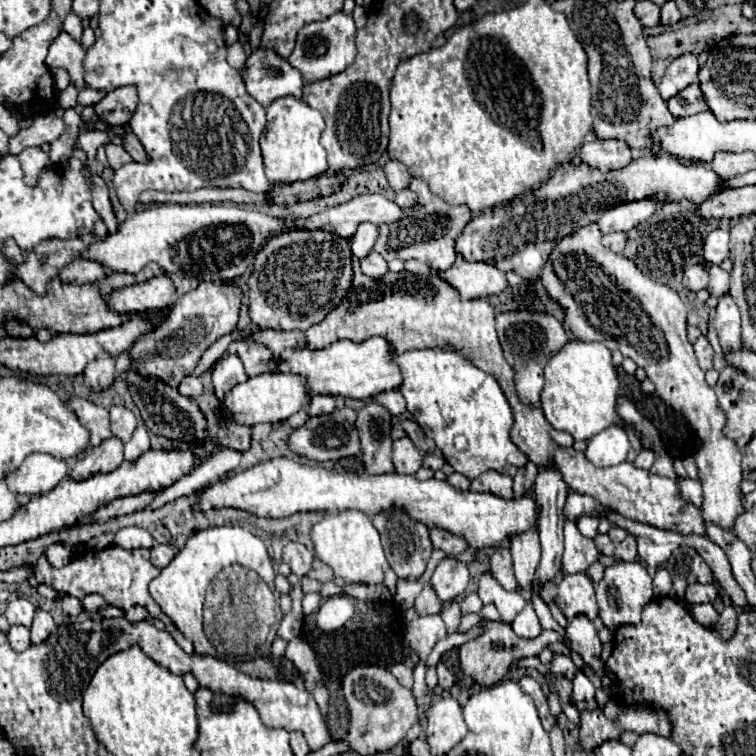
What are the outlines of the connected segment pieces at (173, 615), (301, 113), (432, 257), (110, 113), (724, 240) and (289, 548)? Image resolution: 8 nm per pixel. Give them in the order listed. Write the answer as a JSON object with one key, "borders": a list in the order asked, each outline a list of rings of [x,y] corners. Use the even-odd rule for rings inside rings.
{"borders":[[[[220,526],[196,532],[192,538],[188,538],[186,546],[174,556],[174,560],[148,586],[156,604],[176,624],[176,628],[194,644],[194,652],[200,656],[218,656],[202,628],[202,604],[210,580],[230,564],[240,564],[244,568],[258,572],[264,578],[264,582],[274,590],[274,568],[272,560],[268,558],[266,546],[260,538],[256,538],[250,530],[242,526]]],[[[292,96],[274,100],[266,108],[266,112],[268,112],[268,124],[262,132],[260,146],[270,184],[292,184],[298,180],[308,180],[324,174],[328,162],[326,152],[320,146],[320,134],[324,130],[324,118],[320,116],[320,112],[316,112],[314,108]]],[[[412,178],[410,182],[410,190],[414,190],[418,194],[418,204],[422,206],[418,214],[392,222],[392,224],[382,224],[378,228],[378,238],[372,246],[374,252],[382,254],[384,260],[420,260],[424,264],[428,264],[432,270],[444,272],[454,264],[456,258],[456,250],[454,250],[454,240],[456,236],[460,236],[460,232],[464,230],[464,226],[470,222],[470,210],[466,206],[452,206],[448,202],[444,202],[442,198],[434,196],[428,188],[428,184],[420,178]]],[[[122,86],[108,92],[94,104],[96,116],[108,126],[126,126],[138,104],[138,92],[132,86]]],[[[712,230],[706,240],[704,240],[704,260],[712,264],[720,264],[728,256],[728,242],[730,242],[730,232],[728,230]]],[[[288,542],[284,546],[284,552],[282,552],[282,560],[290,564],[292,572],[298,574],[300,578],[308,574],[310,566],[312,566],[312,560],[314,560],[314,554],[306,550],[304,544],[300,542]]]]}

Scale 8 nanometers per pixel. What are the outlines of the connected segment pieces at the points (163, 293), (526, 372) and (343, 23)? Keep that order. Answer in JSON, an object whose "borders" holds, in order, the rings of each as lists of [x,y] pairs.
{"borders":[[[[166,274],[154,276],[142,284],[134,284],[122,290],[116,290],[108,296],[108,304],[114,312],[148,312],[148,310],[166,310],[174,304],[174,284]]],[[[504,312],[504,314],[496,314],[496,332],[504,350],[504,358],[514,368],[514,384],[520,402],[538,408],[540,392],[544,388],[544,366],[568,342],[562,324],[548,314]]],[[[336,12],[334,16],[322,20],[322,22],[312,22],[306,24],[300,32],[298,32],[298,40],[296,40],[296,48],[290,54],[288,62],[300,70],[302,78],[306,82],[318,82],[324,78],[330,78],[338,72],[342,72],[344,68],[348,68],[348,64],[352,64],[354,56],[356,56],[356,46],[354,46],[354,34],[356,34],[356,26],[352,16],[344,14],[344,12]]]]}

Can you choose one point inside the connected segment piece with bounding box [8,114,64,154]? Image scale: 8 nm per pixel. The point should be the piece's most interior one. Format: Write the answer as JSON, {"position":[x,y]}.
{"position":[45,127]}

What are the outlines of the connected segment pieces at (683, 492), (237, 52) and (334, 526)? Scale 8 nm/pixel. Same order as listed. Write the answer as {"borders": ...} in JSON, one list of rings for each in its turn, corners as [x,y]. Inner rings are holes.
{"borders":[[[[676,478],[676,488],[678,488],[678,496],[684,502],[692,502],[694,506],[702,508],[702,486],[698,480],[690,480],[690,478]]],[[[240,42],[232,44],[232,46],[228,48],[228,64],[230,64],[232,68],[240,70],[244,62],[246,62],[246,50],[244,50],[244,46],[242,46]]],[[[344,510],[340,514],[326,514],[312,528],[312,542],[316,558],[326,562],[336,576],[344,578],[348,584],[382,584],[384,570],[390,568],[382,544],[380,534],[372,526],[372,520],[358,510]]]]}

